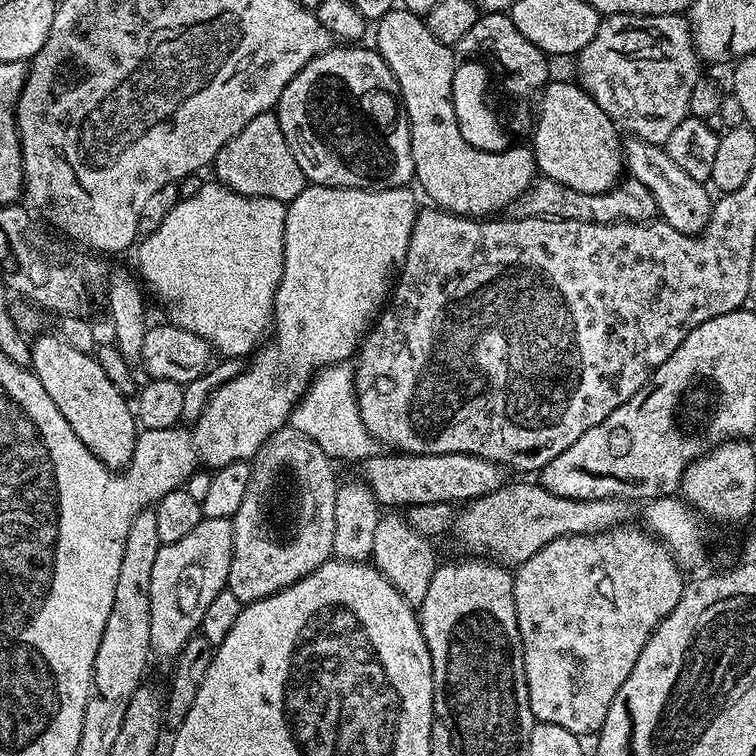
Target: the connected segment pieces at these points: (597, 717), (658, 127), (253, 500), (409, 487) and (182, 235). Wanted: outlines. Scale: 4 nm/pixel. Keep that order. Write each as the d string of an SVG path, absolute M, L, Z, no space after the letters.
M625 522L617 527L607 528L604 532L594 532L586 536L554 538L554 542L542 546L542 550L538 550L538 554L526 558L526 562L522 562L515 569L512 585L514 586L516 629L520 635L520 649L524 651L524 673L526 674L530 710L539 723L562 726L562 730L570 730L575 736L581 738L599 733L606 722L610 702L614 702L614 694L618 694L622 682L626 682L626 678L630 678L630 670L634 670L634 662L638 662L638 654L642 654L646 642L650 642L654 630L668 617L670 610L674 610L674 606L678 606L678 598L682 598L684 593L685 573L665 544L660 543L643 527L640 528L635 528L631 522Z
M618 14L604 16L598 26L598 34L575 57L578 83L598 106L629 137L645 140L647 143L664 145L670 133L690 114L690 94L694 82L702 78L702 61L696 54L692 41L692 29L683 15L675 16L634 16Z
M285 426L256 452L251 461L250 486L246 490L246 498L242 498L242 506L238 506L236 515L232 517L232 561L228 575L227 591L240 600L241 605L253 604L267 596L281 592L297 584L303 576L308 576L318 566L333 559L334 546L334 498L338 487L334 462L306 434L297 428Z
M377 454L363 465L368 488L381 506L467 502L498 490L506 482L500 465L470 454Z
M206 182L194 198L177 199L175 203L160 225L139 241L139 279L168 307L171 323L198 334L219 355L251 357L273 327L274 298L284 269L285 201L243 196L219 182Z

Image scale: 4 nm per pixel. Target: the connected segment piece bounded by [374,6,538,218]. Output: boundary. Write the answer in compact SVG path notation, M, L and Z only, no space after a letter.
M397 6L390 9L381 20L375 21L374 28L376 28L374 47L386 62L386 66L390 66L400 87L400 99L403 100L408 115L412 157L416 167L414 180L417 185L420 183L419 191L421 193L424 191L432 199L429 201L435 207L442 208L445 212L452 212L456 216L488 218L493 214L503 213L500 212L503 208L511 209L537 179L536 153L528 146L524 148L509 146L502 152L487 152L476 149L466 142L459 129L458 118L455 117L451 96L458 60L449 45L438 42L438 38L430 34L425 17L416 16L405 8Z

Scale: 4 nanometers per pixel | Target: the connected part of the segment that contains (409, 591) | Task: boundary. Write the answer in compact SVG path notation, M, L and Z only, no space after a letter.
M381 515L378 526L374 530L371 563L410 605L419 606L426 598L426 590L430 590L432 576L438 567L438 559L436 560L432 544L433 541L429 537L418 534L418 530L411 528L407 519L401 517L399 520L396 516Z

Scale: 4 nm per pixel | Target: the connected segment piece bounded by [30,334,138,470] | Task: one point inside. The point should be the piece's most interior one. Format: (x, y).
(104, 419)

